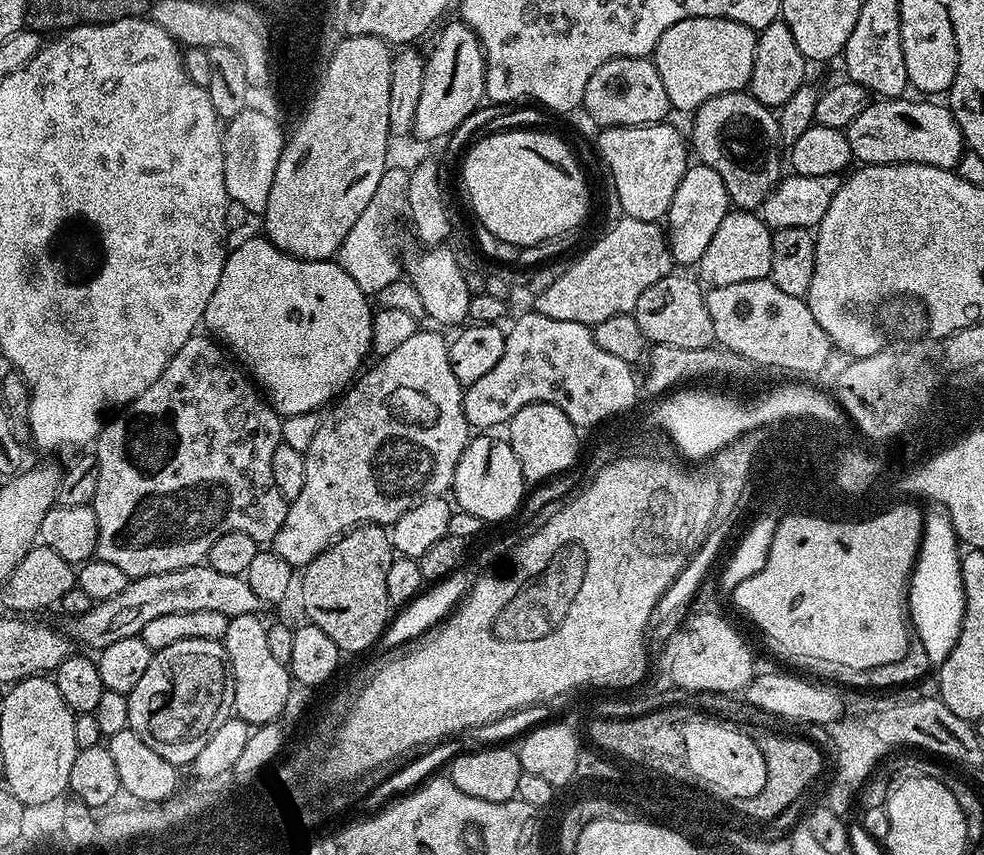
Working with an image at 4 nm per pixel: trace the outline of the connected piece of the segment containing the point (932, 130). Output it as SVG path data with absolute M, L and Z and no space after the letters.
M880 98L869 102L866 110L850 122L846 135L850 142L853 161L865 164L929 164L949 170L955 169L966 150L964 135L947 103L932 98Z

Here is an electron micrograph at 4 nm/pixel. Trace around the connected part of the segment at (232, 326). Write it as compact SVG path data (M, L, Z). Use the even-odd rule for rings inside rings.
M257 234L257 236L250 237L249 240L242 241L233 252L231 249L225 255L222 278L218 278L218 287L214 290L214 294L210 294L210 302L206 302L202 324L205 329L208 327L214 335L221 336L236 351L237 358L252 371L250 376L255 387L263 393L277 414L285 417L307 412L319 413L325 406L331 405L355 381L362 368L360 363L370 356L374 308L373 305L368 305L368 300L369 297L360 289L358 282L354 282L354 278L350 278L350 274L346 274L344 267L335 259L303 260L278 250L267 238Z

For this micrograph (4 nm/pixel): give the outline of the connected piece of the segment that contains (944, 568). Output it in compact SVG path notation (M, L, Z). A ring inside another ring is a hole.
M933 501L927 506L924 510L920 551L909 580L909 617L917 639L920 639L926 649L929 663L939 666L953 650L961 632L965 596L961 580L961 555L958 550L960 539L953 530L952 519L944 504Z

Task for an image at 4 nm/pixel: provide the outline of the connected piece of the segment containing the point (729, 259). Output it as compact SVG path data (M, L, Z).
M728 211L699 260L699 279L708 288L734 286L734 282L769 279L772 274L772 233L773 229L769 228L755 211Z

